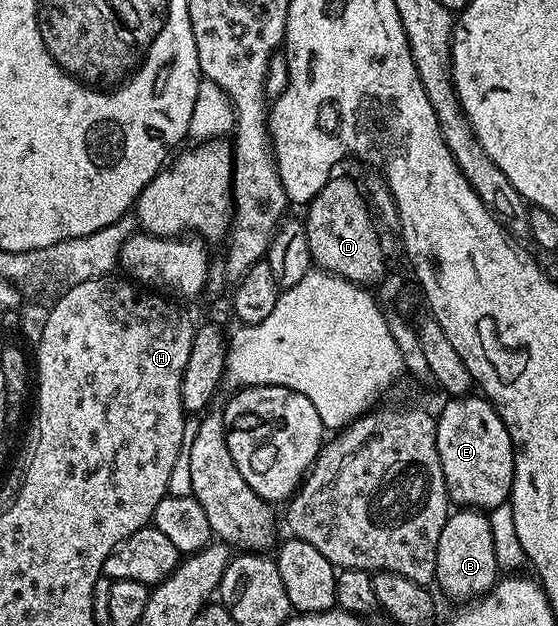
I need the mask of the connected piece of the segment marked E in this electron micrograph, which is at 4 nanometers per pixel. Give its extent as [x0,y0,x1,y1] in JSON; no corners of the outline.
[434,396,514,512]

